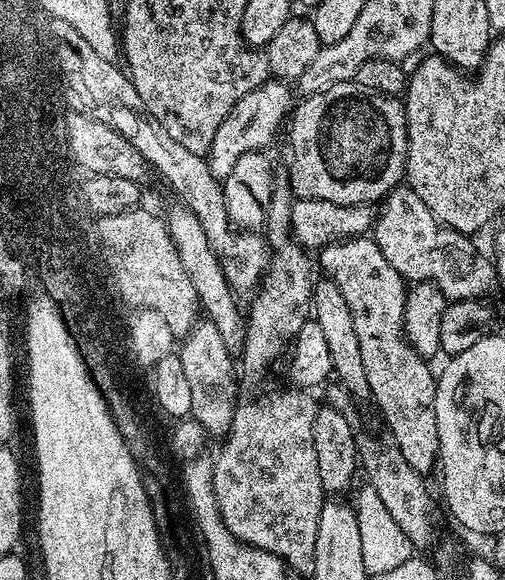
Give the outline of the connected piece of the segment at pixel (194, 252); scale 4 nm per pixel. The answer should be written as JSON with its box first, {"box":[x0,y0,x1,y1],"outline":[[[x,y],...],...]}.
{"box":[166,206,246,354],"outline":[[[184,206],[172,208],[166,215],[166,225],[170,238],[174,242],[174,250],[178,254],[178,262],[182,262],[182,270],[186,270],[186,278],[194,282],[194,290],[200,299],[203,315],[218,326],[218,334],[222,334],[222,342],[226,342],[228,351],[236,354],[243,349],[246,331],[246,316],[236,305],[237,293],[228,285],[222,268],[215,258],[214,252],[207,244],[206,234],[199,225],[198,218]]]}

